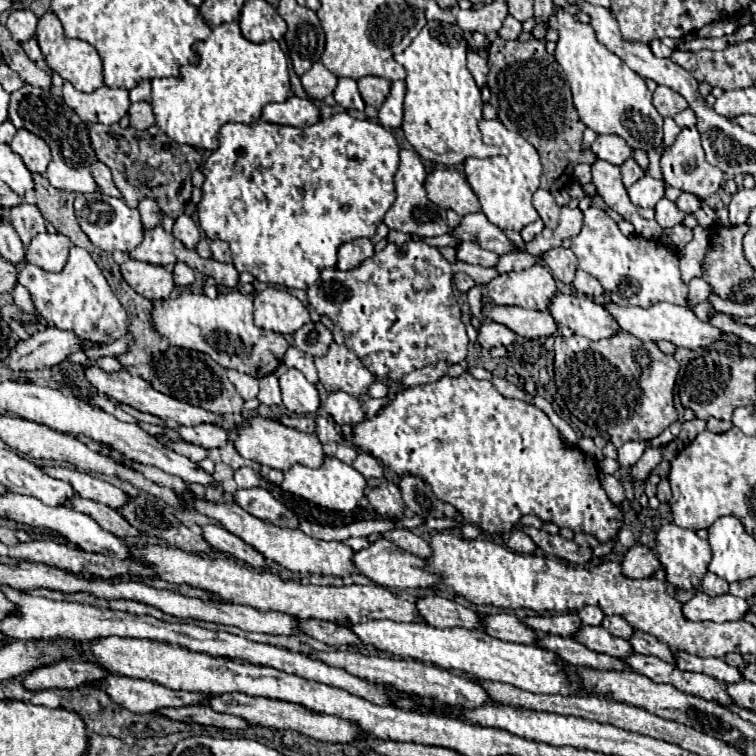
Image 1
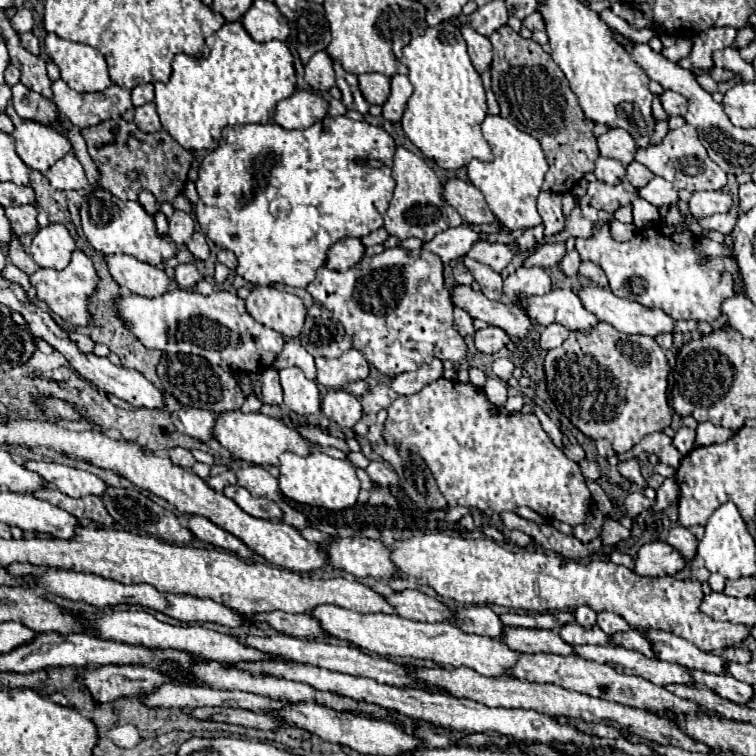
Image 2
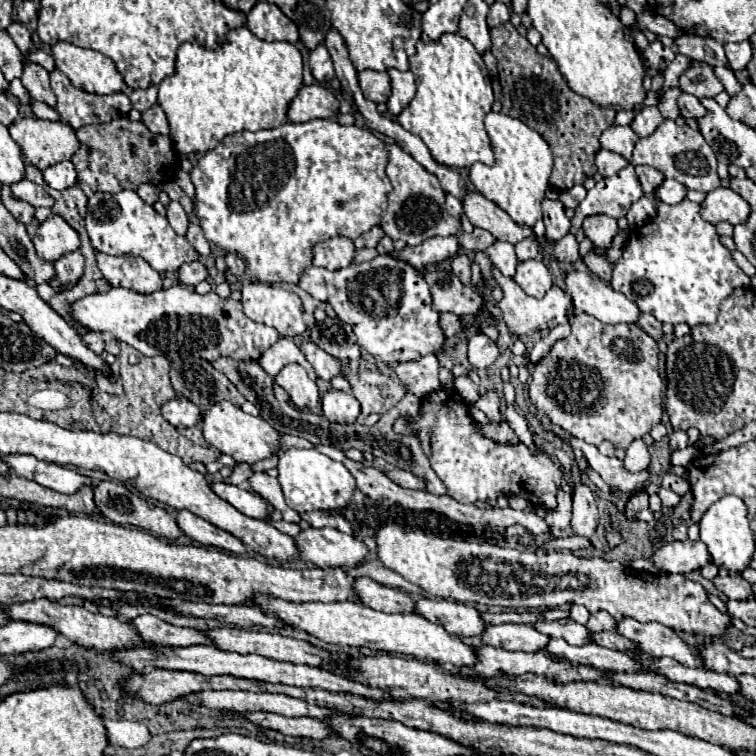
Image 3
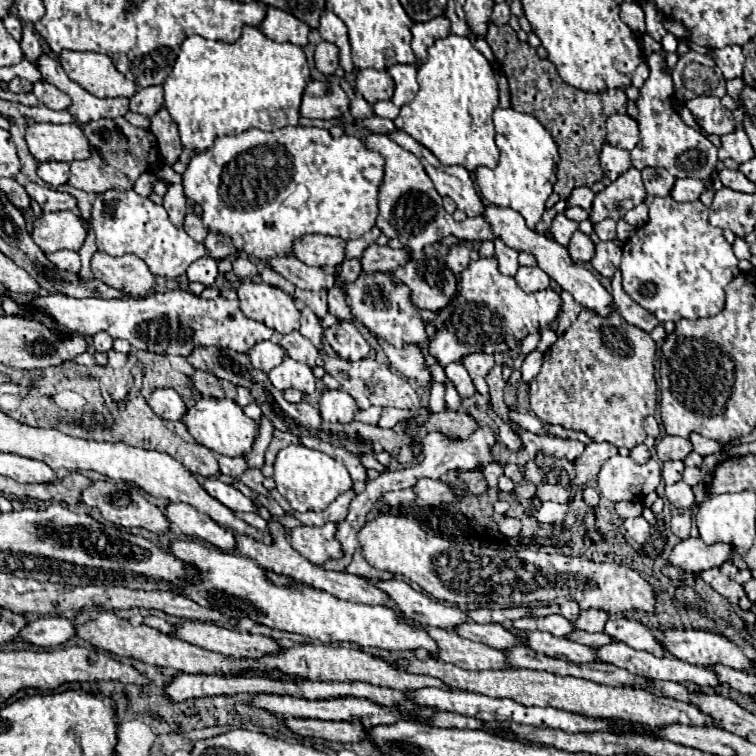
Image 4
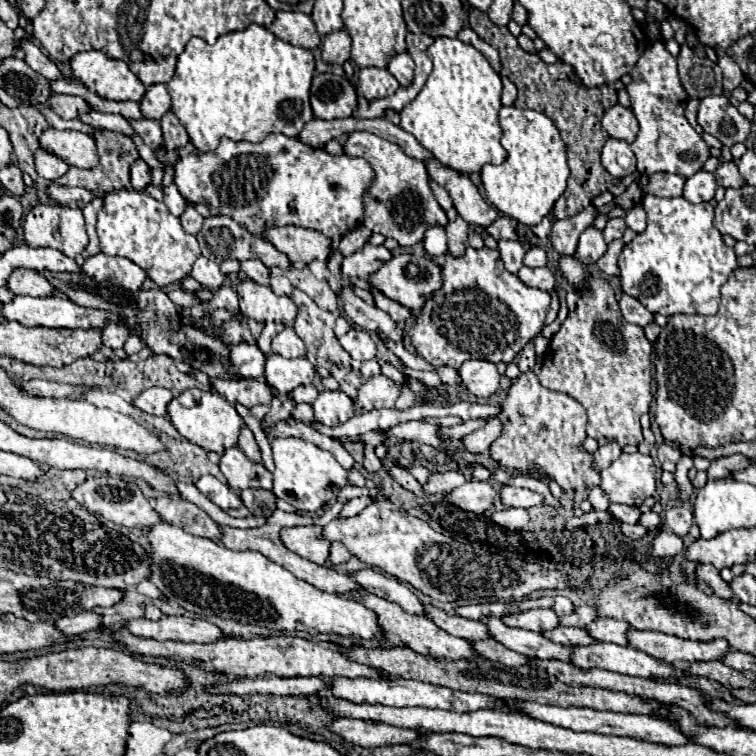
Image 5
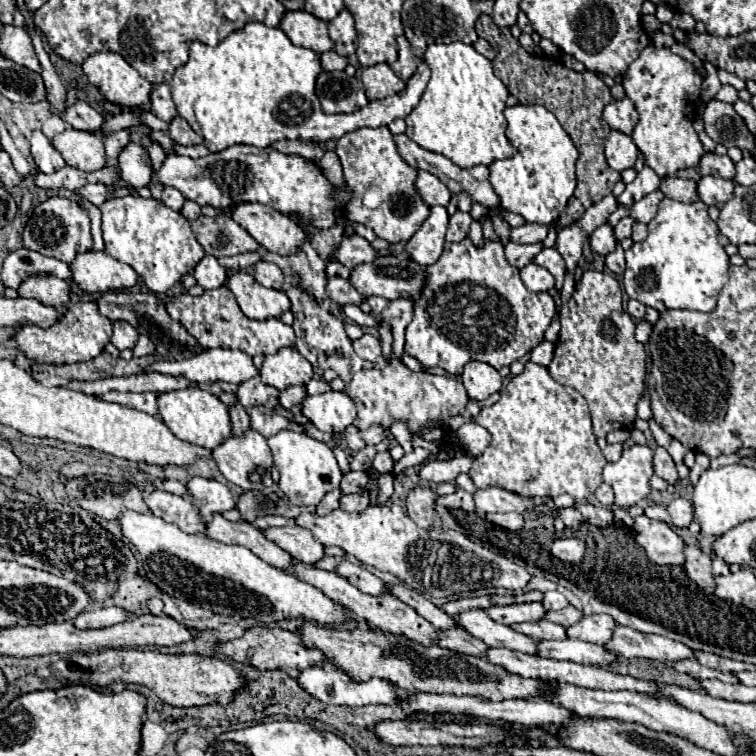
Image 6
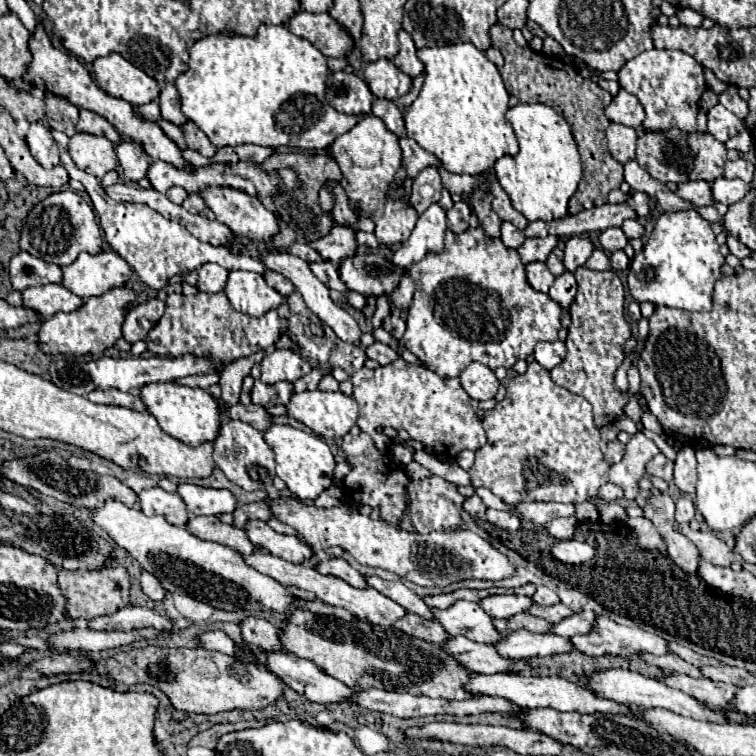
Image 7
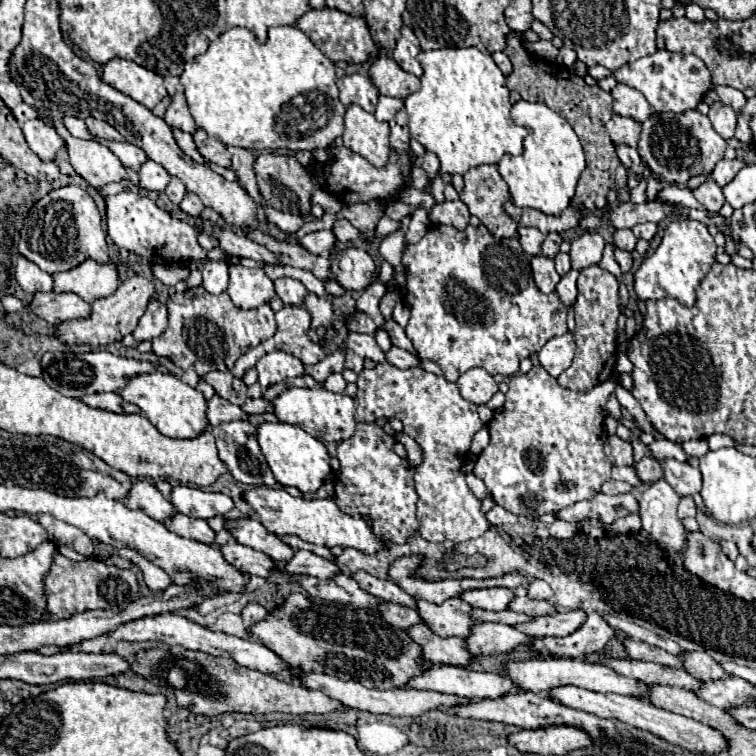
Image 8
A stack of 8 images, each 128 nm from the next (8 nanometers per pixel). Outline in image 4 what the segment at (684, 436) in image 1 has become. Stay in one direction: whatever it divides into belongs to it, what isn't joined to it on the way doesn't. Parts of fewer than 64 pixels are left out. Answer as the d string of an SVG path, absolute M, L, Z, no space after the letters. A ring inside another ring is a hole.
M662 436L656 442L656 452L662 462L668 460L684 460L692 452L692 442L678 436Z

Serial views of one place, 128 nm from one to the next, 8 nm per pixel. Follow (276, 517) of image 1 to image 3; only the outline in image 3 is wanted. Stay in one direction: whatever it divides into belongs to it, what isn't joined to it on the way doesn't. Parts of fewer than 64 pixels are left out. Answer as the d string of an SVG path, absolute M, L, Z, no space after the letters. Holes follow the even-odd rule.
M212 482L210 488L228 504L232 504L238 512L250 516L250 518L268 518L268 510L266 510L266 500L252 494L246 488L234 486L234 484L226 484L226 482Z

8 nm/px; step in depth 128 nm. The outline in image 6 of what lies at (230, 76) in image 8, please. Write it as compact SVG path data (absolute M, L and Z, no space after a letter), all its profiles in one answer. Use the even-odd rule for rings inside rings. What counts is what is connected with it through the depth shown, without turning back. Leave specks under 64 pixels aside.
M252 22L240 32L232 32L216 48L192 42L188 52L188 62L174 72L170 82L172 100L178 114L188 120L212 152L234 144L266 148L276 140L298 138L304 142L326 142L364 126L388 126L396 118L406 118L416 108L428 84L428 66L418 62L418 72L396 96L374 100L352 114L326 114L314 92L316 78L322 72L320 56L308 48L294 46L280 28Z

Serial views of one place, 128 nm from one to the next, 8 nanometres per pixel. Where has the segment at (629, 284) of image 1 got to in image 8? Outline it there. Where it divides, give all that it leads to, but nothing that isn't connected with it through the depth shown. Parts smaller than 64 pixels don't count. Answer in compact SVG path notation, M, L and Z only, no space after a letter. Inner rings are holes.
M674 220L664 230L664 238L660 246L644 258L642 266L634 274L634 288L638 298L642 300L658 300L658 298L674 298L682 304L696 302L696 284L704 278L708 268L714 264L716 244L710 236L706 224L698 220Z

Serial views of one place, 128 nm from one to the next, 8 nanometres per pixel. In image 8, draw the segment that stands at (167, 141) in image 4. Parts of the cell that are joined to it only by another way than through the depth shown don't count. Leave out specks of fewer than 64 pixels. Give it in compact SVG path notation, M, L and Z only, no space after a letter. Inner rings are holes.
M198 128L198 132L194 134L194 142L198 146L198 152L206 158L206 162L214 162L218 166L232 170L232 154L220 140L208 136L202 128Z

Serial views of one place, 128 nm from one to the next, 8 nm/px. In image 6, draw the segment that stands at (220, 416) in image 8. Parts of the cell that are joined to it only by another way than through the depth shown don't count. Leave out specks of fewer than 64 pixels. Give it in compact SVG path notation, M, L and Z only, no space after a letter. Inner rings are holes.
M254 406L248 410L248 416L250 416L250 424L254 430L258 430L264 438L270 438L272 434L284 430L284 428L290 428L290 430L298 430L298 432L304 432L300 426L288 422L288 418L276 414L272 408L264 408L264 406Z

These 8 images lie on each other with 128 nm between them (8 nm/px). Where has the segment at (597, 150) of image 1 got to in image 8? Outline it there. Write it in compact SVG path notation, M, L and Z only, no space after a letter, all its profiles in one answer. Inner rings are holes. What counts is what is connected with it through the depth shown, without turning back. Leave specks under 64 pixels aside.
M616 84L616 88L612 90L612 98L614 98L614 112L620 116L630 116L638 122L644 122L652 114L644 94L632 86Z

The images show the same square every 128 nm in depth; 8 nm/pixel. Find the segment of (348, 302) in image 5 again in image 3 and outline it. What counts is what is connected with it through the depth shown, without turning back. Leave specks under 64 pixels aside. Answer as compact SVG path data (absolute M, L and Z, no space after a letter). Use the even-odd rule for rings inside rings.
M428 354L414 362L398 362L394 364L394 372L398 374L400 382L420 398L428 398L440 388L438 358L434 354Z

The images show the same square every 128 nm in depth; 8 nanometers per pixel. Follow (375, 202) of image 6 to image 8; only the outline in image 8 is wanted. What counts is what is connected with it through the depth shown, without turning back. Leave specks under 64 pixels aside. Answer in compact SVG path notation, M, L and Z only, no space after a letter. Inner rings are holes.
M350 104L346 108L344 126L344 146L348 146L352 152L360 154L374 166L384 166L388 162L388 122L380 122L374 114L362 110L358 104ZM382 216L380 222L378 222L378 226L376 226L376 236L382 238L382 236L386 236L386 234L398 230L398 228L400 228L400 222L394 222L394 220L390 220L388 216Z

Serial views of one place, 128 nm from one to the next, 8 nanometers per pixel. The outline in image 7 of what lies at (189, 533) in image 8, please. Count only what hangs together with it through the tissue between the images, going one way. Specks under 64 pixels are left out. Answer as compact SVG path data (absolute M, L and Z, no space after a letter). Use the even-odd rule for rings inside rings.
M190 516L186 530L194 536L198 536L200 540L210 540L210 542L218 542L224 546L234 548L240 554L250 554L254 552L254 544L248 540L244 530L232 528L228 524L222 524L216 516Z

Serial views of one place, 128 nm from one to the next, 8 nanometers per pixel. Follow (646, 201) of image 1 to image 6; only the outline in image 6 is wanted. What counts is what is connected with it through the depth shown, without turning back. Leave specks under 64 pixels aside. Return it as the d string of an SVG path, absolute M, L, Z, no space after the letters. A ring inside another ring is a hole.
M704 176L698 180L698 192L700 200L708 206L714 206L718 202L724 204L734 198L734 182L720 176Z

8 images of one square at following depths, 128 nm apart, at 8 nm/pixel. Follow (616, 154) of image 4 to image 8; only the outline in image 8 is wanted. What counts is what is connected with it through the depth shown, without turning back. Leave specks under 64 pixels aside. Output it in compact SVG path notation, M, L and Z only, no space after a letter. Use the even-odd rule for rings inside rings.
M614 114L610 118L610 122L606 124L606 130L612 138L614 144L628 144L628 146L636 146L638 138L640 138L640 124L634 118L626 118L620 114Z

